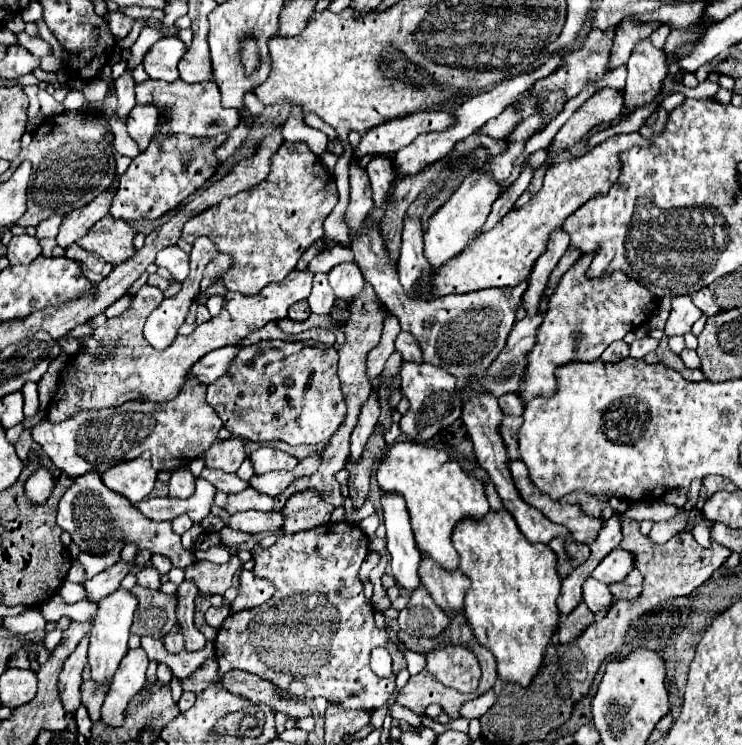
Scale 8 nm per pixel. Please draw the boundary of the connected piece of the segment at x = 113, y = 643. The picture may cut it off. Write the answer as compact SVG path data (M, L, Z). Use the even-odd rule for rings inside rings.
M118 588L114 594L110 594L98 602L98 614L92 620L90 648L88 648L90 678L96 684L112 682L120 660L128 652L128 636L130 636L130 624L132 624L134 612L136 612L136 596L124 588Z

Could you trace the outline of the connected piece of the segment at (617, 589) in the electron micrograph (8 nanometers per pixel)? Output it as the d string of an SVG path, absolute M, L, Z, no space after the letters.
M616 582L612 586L608 586L610 592L614 594L616 600L632 600L642 592L642 586L630 586L626 582Z

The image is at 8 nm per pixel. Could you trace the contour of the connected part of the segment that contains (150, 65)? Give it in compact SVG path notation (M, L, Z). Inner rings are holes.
M166 36L146 52L142 66L152 80L172 82L176 80L176 64L184 52L186 52L184 42L180 42L174 36Z

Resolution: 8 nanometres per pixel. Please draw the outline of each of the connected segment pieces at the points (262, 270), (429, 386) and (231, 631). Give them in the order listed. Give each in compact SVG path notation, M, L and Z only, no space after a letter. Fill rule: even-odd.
M282 142L276 156L272 156L272 172L264 184L256 188L244 190L228 200L222 200L220 206L204 210L194 220L188 220L182 228L182 238L186 242L194 242L198 236L208 236L220 250L234 256L236 264L226 274L226 288L230 292L256 294L270 282L280 282L294 270L302 252L322 236L322 222L332 212L332 206L338 202L338 190L334 184L334 176L322 168L321 158L315 155L302 142Z
M402 362L400 368L400 388L404 396L410 400L408 412L400 418L400 430L406 440L424 444L428 442L438 430L446 428L454 420L460 418L460 394L454 386L454 378L442 370L434 368L430 364L416 364L416 362Z
M260 608L234 612L220 626L214 640L220 672L248 670L260 678L268 678L268 664L256 656L256 648L252 648L252 636L248 636L248 624L256 620L256 612L260 612Z

